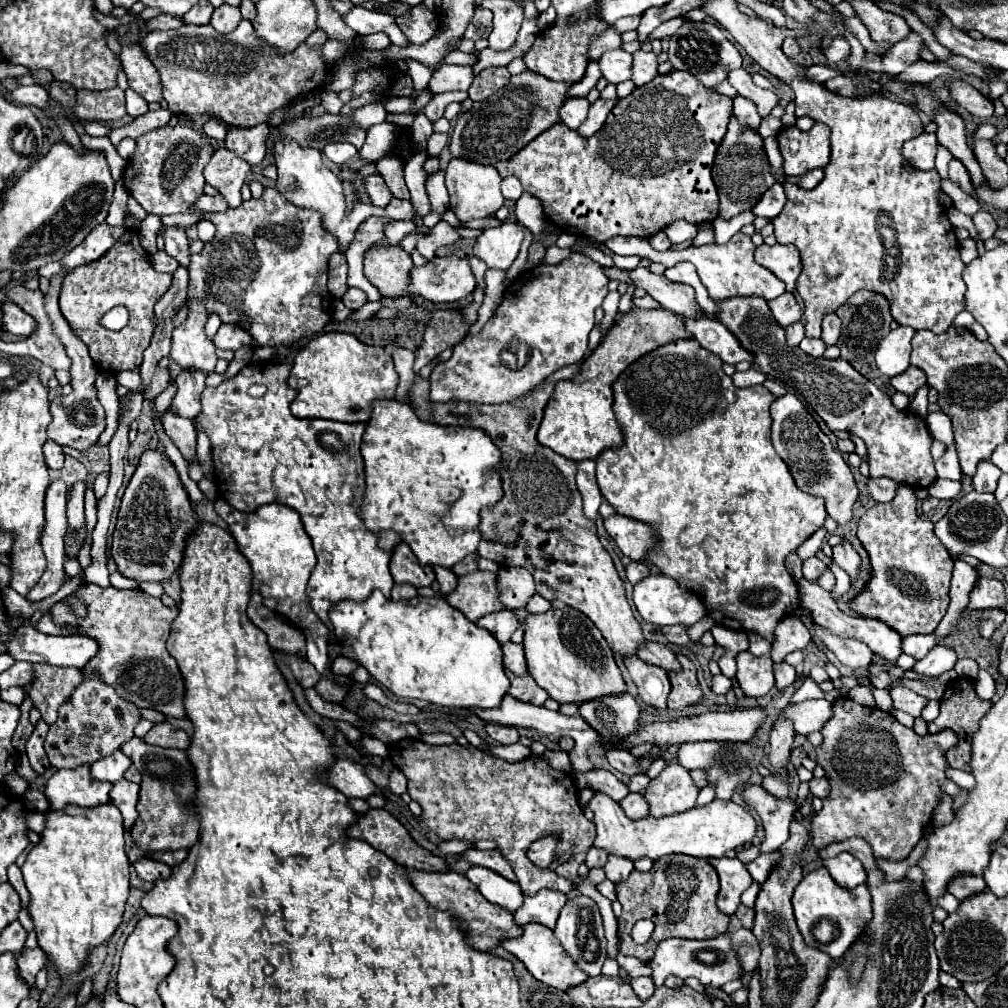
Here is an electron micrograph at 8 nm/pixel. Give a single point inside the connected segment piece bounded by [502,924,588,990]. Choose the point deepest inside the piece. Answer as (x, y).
(538, 949)

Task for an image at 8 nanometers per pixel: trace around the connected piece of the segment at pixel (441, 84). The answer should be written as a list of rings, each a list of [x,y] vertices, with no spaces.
[[[442,66],[430,78],[430,92],[450,92],[450,90],[468,90],[474,80],[472,66]]]

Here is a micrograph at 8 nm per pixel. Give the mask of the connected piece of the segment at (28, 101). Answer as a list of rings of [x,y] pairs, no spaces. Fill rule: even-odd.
[[[30,84],[30,86],[18,86],[10,92],[12,100],[16,104],[22,106],[36,106],[36,108],[44,108],[48,104],[48,92],[38,86],[38,84]]]

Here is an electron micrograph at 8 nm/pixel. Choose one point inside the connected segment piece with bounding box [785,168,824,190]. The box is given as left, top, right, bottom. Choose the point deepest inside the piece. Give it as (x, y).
(811, 179)

